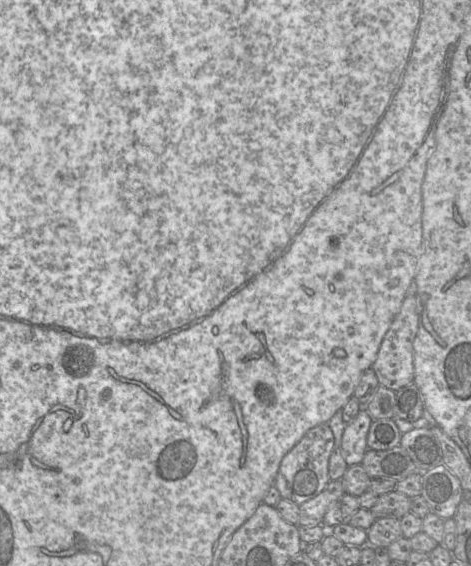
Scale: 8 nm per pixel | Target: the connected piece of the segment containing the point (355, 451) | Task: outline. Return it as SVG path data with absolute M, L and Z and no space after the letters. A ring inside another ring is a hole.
M361 408L355 419L346 424L339 448L348 466L362 462L368 449L367 435L371 423L369 413L365 408Z

